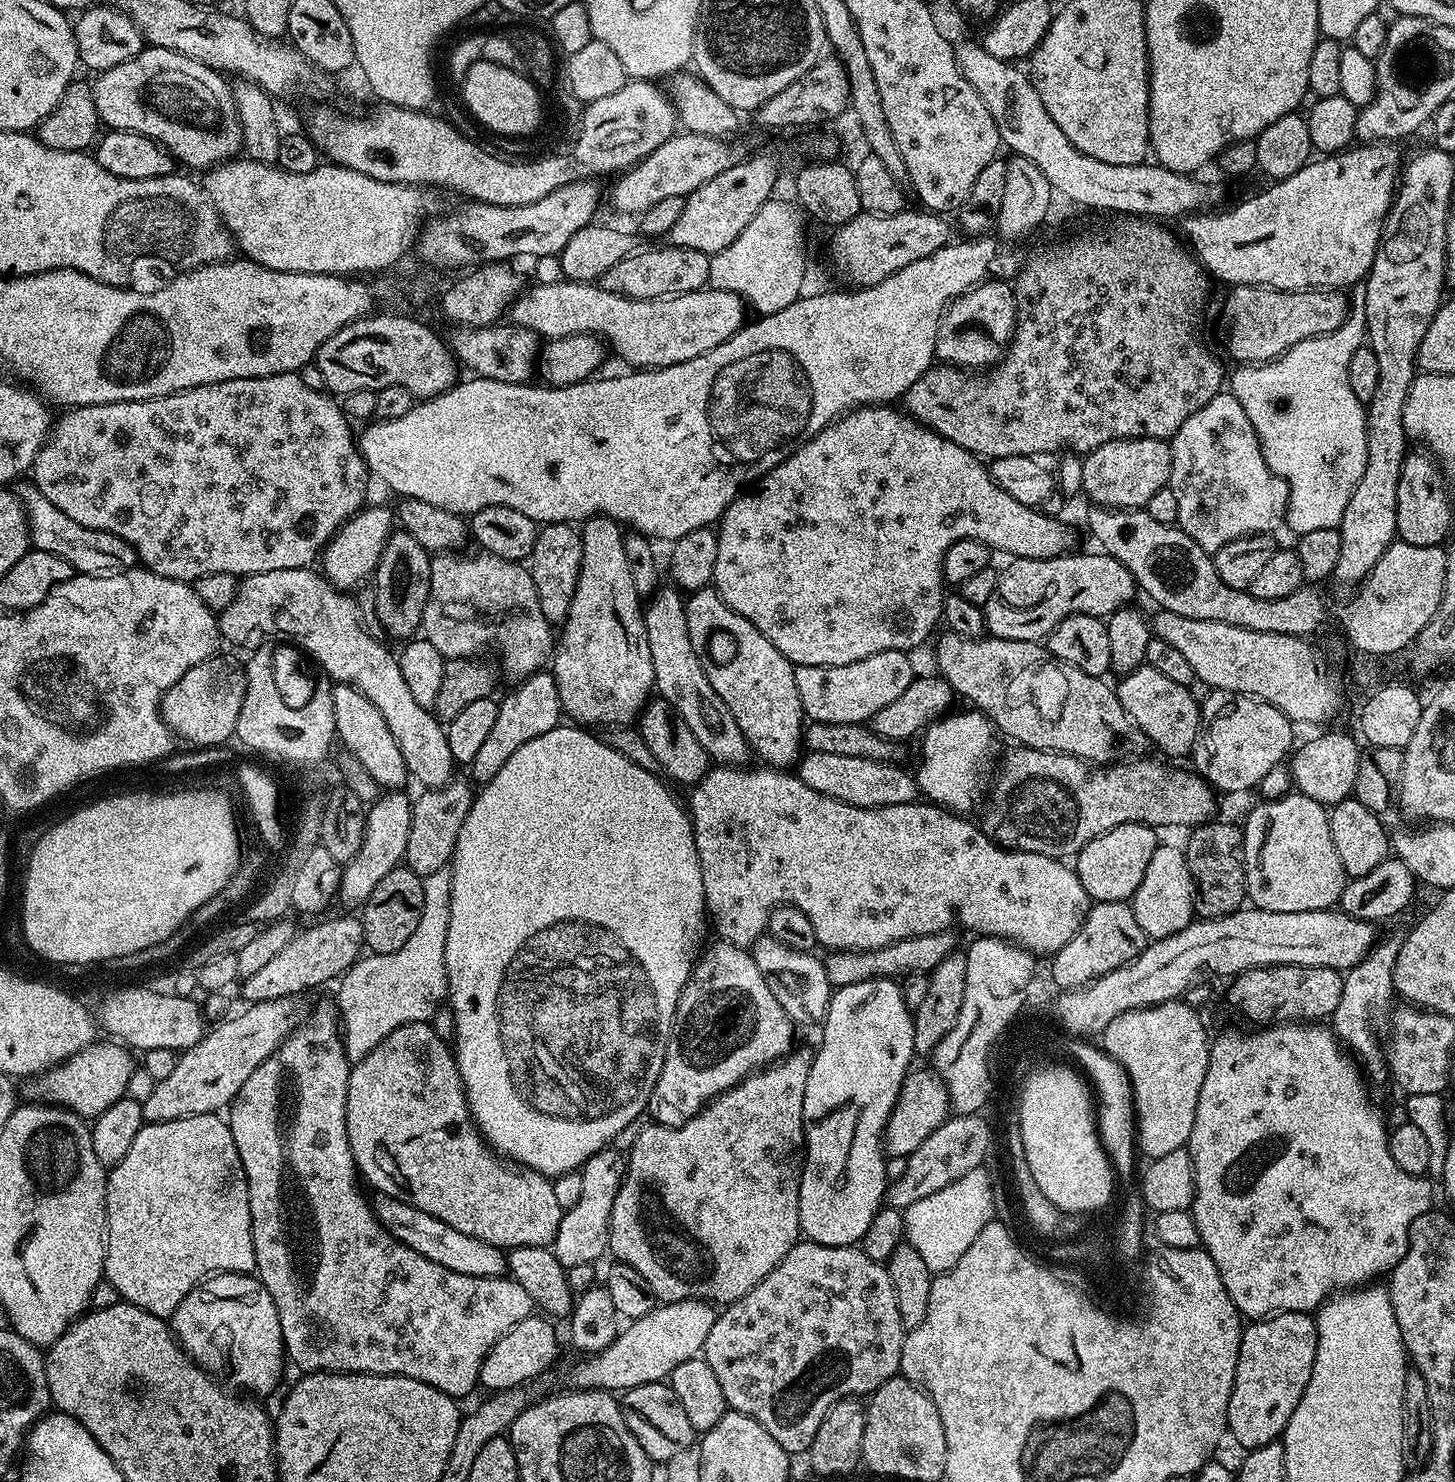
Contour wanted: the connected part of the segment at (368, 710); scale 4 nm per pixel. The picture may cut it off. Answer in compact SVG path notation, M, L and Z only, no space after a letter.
M336 684L332 690L332 697L334 698L336 735L339 743L344 743L343 751L354 754L354 758L358 758L358 762L362 762L362 766L366 766L370 778L374 778L374 782L380 785L381 789L403 789L404 783L409 783L410 780L408 767L405 759L402 758L402 750L398 750L398 742L394 738L394 734L390 734L390 726L386 726L386 718L382 718L382 714L378 714L378 706L374 706L374 702L370 702L370 698L366 698L358 690L351 688L349 684Z

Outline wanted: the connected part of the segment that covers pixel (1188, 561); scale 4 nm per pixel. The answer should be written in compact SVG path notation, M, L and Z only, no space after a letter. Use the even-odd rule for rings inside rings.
M1101 506L1089 507L1088 512L1088 528L1092 531L1094 539L1100 543L1099 551L1106 556L1112 556L1118 562L1122 562L1122 566L1126 566L1126 570L1130 570L1130 574L1136 579L1136 587L1141 593L1144 592L1157 605L1157 609L1173 612L1174 614L1182 614L1186 618L1206 618L1210 622L1226 622L1230 626L1242 626L1246 630L1258 630L1259 632L1273 632L1274 634L1290 634L1291 636L1311 637L1311 632L1316 632L1324 624L1324 619L1328 616L1328 604L1324 601L1324 596L1319 592L1319 587L1305 586L1299 588L1294 594L1286 594L1286 598L1254 598L1254 594L1250 590L1241 590L1239 588L1231 588L1226 586L1226 582L1222 582L1222 578L1218 578L1218 570L1216 569L1215 559L1206 550L1202 550L1202 546L1198 546L1198 542L1194 542L1194 538L1190 538L1190 534L1183 532L1176 524L1163 524L1150 518L1147 510L1129 510L1126 508L1103 508Z

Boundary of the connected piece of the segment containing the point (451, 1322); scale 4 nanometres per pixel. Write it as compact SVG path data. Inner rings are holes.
M324 1004L313 1011L300 1027L295 1028L278 1050L246 1078L242 1090L232 1100L226 1112L228 1129L234 1138L234 1146L242 1158L244 1173L248 1179L248 1197L250 1198L250 1218L252 1219L252 1241L256 1255L255 1275L266 1286L270 1298L274 1298L274 1306L278 1310L278 1322L282 1326L284 1351L287 1359L292 1360L301 1369L301 1373L309 1372L365 1372L375 1376L405 1376L418 1382L426 1382L426 1386L434 1386L434 1390L442 1390L442 1394L453 1398L468 1396L477 1391L480 1379L480 1367L490 1354L490 1346L506 1334L506 1330L514 1330L518 1322L533 1315L534 1305L530 1294L518 1286L511 1278L495 1276L494 1278L474 1278L470 1274L454 1274L454 1270L446 1270L446 1266L438 1266L438 1262L430 1262L430 1258L422 1258L410 1246L398 1242L378 1222L372 1213L369 1197L360 1193L356 1185L358 1169L352 1157L350 1142L346 1134L346 1094L348 1093L348 1074L350 1061L344 1049L344 1037L338 1023L338 1012L335 1007Z

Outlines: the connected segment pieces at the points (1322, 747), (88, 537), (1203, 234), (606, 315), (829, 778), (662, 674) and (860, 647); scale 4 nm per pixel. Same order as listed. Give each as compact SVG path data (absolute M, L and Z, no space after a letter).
M1324 732L1291 753L1292 780L1295 791L1303 796L1314 798L1314 802L1331 806L1349 799L1356 791L1358 764L1360 762L1361 745L1356 745L1355 735L1347 736L1344 732Z
M20 482L15 485L14 491L20 498L24 513L28 515L28 538L31 547L35 550L46 550L46 554L58 554L58 558L66 558L70 566L81 576L113 576L129 572L137 567L138 559L134 546L118 534L110 534L106 530L90 530L90 526L82 526L82 522L74 522L34 482Z
M1381 142L1379 144L1360 144L1359 146L1349 147L1347 150L1342 152L1337 152L1335 154L1325 155L1323 158L1313 159L1306 166L1302 166L1302 170L1298 170L1298 174L1290 174L1290 178L1285 180L1277 180L1275 182L1269 183L1268 189L1265 192L1260 192L1257 196L1252 196L1249 200L1244 200L1241 204L1236 204L1233 208L1228 208L1225 212L1220 212L1221 210L1209 210L1199 214L1189 214L1183 217L1182 224L1184 224L1184 236L1183 239L1187 241L1190 245L1191 251L1194 253L1197 260L1204 265L1204 271L1208 273L1209 277L1215 278L1216 276L1220 280L1225 280L1228 286L1263 286L1265 288L1274 288L1277 292L1306 292L1309 290L1348 290L1351 284L1359 285L1361 281L1367 277L1368 271L1372 268L1372 263L1374 262L1374 254L1378 250L1380 245L1380 234L1384 230L1384 219L1388 217L1388 211L1392 205L1392 197L1396 195L1396 185L1398 183L1398 177L1402 167L1402 155L1395 143L1392 142Z
M561 278L556 284L536 284L532 289L521 291L510 305L511 323L519 328L529 328L540 338L555 338L570 334L590 334L599 336L609 349L612 348L636 370L651 370L674 366L678 362L690 362L698 354L722 346L737 330L746 323L746 305L738 294L705 286L696 292L687 292L677 296L664 296L661 300L631 300L629 296L619 296L600 287L596 282L581 282Z
M808 752L801 755L798 761L798 775L810 790L818 790L818 794L826 794L830 798L838 798L850 806L859 808L885 808L886 806L902 806L915 804L918 800L918 789L915 775L904 768L899 768L899 763L874 758L849 758L843 754L818 754Z
M661 586L644 608L646 642L650 642L650 658L654 662L655 691L659 699L670 702L682 722L690 726L694 738L702 742L709 761L720 766L747 765L751 761L748 759L753 759L753 750L738 722L734 722L734 714L730 714L726 702L718 698L718 690L710 686L710 678L706 678L706 670L702 670L702 662L698 662L698 654L694 654L694 646L690 646L685 603L681 589Z
M865 406L845 412L840 419L826 425L819 434L810 438L810 442L806 442L797 452L790 454L790 458L774 466L774 470L761 476L755 486L741 492L733 500L732 505L718 521L718 558L714 558L712 584L726 602L726 606L742 614L742 618L753 624L792 665L850 666L850 662L870 658L886 650L913 650L912 648L918 647L932 631L931 636L937 631L944 615L944 601L939 595L936 597L936 584L944 584L942 562L946 558L946 550L950 550L954 542L977 540L987 544L989 549L997 553L1009 552L1007 555L1012 558L1045 560L1063 556L1075 549L1072 547L1076 544L1076 536L1064 522L1063 519L1045 516L1036 508L1018 502L1018 498L1010 498L1010 494L1003 492L992 481L991 471L981 457L958 446L958 442L950 442L950 438L942 438L942 434L919 424L899 407Z

